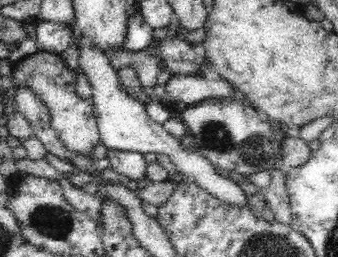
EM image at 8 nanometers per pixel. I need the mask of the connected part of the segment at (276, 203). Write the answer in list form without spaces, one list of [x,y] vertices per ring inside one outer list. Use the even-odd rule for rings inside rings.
[[[286,169],[270,170],[271,182],[264,194],[268,210],[273,213],[276,221],[291,225],[292,212],[289,209],[289,193],[286,185]]]

